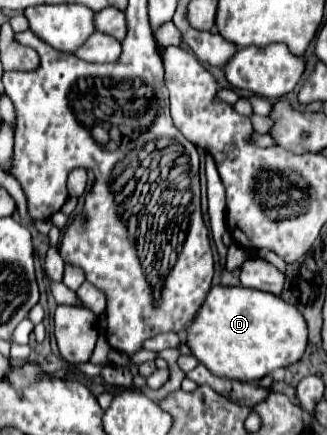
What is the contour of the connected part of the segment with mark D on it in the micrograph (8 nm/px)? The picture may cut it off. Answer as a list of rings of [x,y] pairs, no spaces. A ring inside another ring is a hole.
[[[213,286],[205,304],[187,328],[193,356],[215,376],[241,382],[259,382],[277,368],[295,364],[307,348],[307,324],[297,308],[269,292],[243,286]]]

